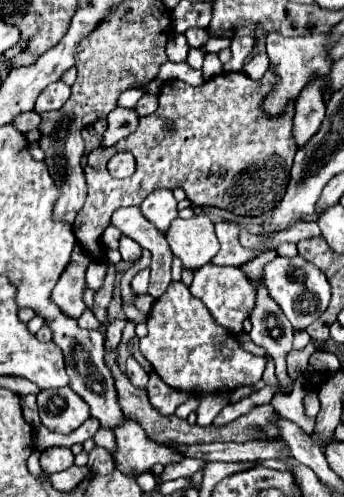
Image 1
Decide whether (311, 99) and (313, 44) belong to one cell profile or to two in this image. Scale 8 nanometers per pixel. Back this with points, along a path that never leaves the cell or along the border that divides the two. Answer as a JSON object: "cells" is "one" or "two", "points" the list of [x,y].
{"cells":"two","points":[[295,100],[299,97],[299,94],[303,92],[303,88],[305,88],[313,78],[321,79],[323,83]]}

